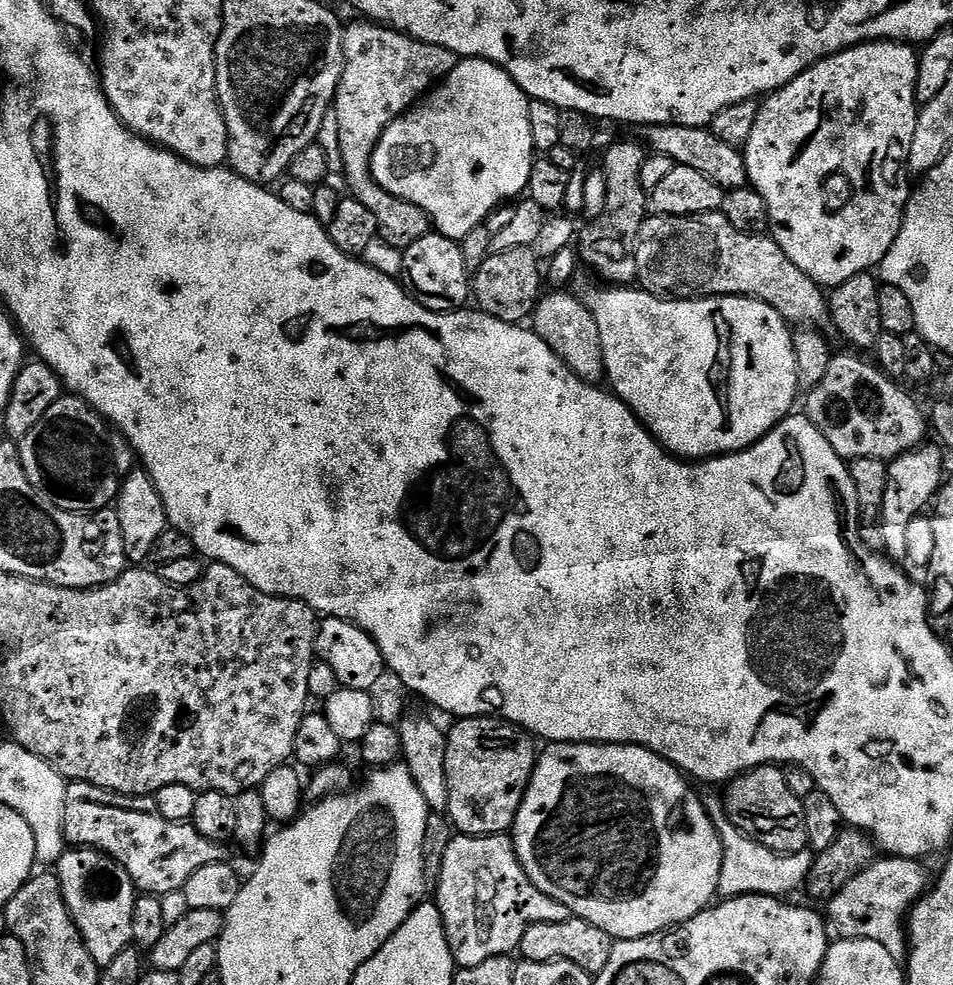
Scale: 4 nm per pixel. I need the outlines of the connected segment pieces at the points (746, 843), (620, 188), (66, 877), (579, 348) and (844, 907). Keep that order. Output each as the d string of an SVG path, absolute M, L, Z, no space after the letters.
M719 795L703 797L704 808L714 822L722 842L722 874L720 875L719 895L724 898L733 896L775 896L788 898L795 888L803 889L811 874L814 856L811 851L775 852L751 840L738 826L728 821L724 813L724 801Z
M639 139L636 140L616 140L605 150L602 165L608 195L605 212L578 236L579 259L596 268L595 275L608 286L628 286L636 280L636 243L649 215L648 193L640 181L646 148Z
M96 848L65 851L54 872L60 878L66 906L86 942L90 958L99 966L114 962L114 958L133 943L134 906L138 895L136 883L117 860Z
M552 290L552 293L541 295L540 303L536 311L530 317L530 327L533 332L570 366L582 382L603 385L606 380L604 370L604 355L602 354L602 334L598 334L598 322L594 314L589 310L575 294L568 290Z
M886 856L852 878L835 897L829 899L826 906L835 935L843 940L880 942L896 960L903 961L910 948L906 927L908 913L930 886L928 874L922 865L921 861L914 859Z

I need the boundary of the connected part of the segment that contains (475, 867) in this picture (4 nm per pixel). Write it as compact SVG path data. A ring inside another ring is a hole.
M504 834L453 835L450 846L446 850L446 858L442 858L442 878L438 882L438 890L434 893L434 902L440 911L452 956L460 968L478 966L478 962L486 962L486 958L515 953L522 942L522 934L526 934L530 926L573 919L572 912L566 906L562 906L562 902L542 894L538 886L530 882L526 870L516 857L516 848L512 845L511 839Z

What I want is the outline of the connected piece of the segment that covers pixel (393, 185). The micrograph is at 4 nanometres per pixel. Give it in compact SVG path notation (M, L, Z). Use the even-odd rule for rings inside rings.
M475 58L461 59L459 63L457 63L454 71L449 76L445 76L431 92L427 93L427 95L423 97L422 102L409 108L408 111L405 112L403 116L398 117L389 128L385 128L382 138L378 142L378 146L372 155L372 173L374 174L374 178L390 194L394 194L403 200L408 200L414 206L421 208L421 210L427 214L429 221L434 225L435 231L439 233L439 235L457 242L464 241L475 227L483 225L485 221L488 220L486 219L487 216L490 215L503 200L513 199L512 201L515 201L528 187L532 161L534 159L534 153L536 152L534 138L530 138L529 99L529 96L510 78L510 74L506 74L506 70L502 70L496 64L492 63L491 60L477 60Z

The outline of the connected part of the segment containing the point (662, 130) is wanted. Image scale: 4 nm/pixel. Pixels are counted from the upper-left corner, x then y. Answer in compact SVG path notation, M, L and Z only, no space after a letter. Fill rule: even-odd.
M650 124L643 129L643 132L643 143L655 155L670 158L675 164L690 166L690 170L698 170L698 174L710 178L710 182L714 182L722 189L749 187L750 181L743 151L722 142L722 138L713 134L711 127L695 128L681 124Z

